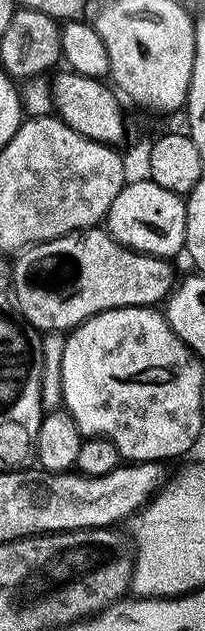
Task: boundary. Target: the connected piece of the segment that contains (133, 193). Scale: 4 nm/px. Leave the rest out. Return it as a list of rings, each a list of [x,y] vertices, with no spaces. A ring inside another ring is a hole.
[[[141,178],[125,183],[124,189],[114,198],[106,217],[106,230],[122,246],[132,248],[135,252],[145,252],[151,256],[176,258],[185,251],[186,210],[185,197],[174,194],[158,182]]]

